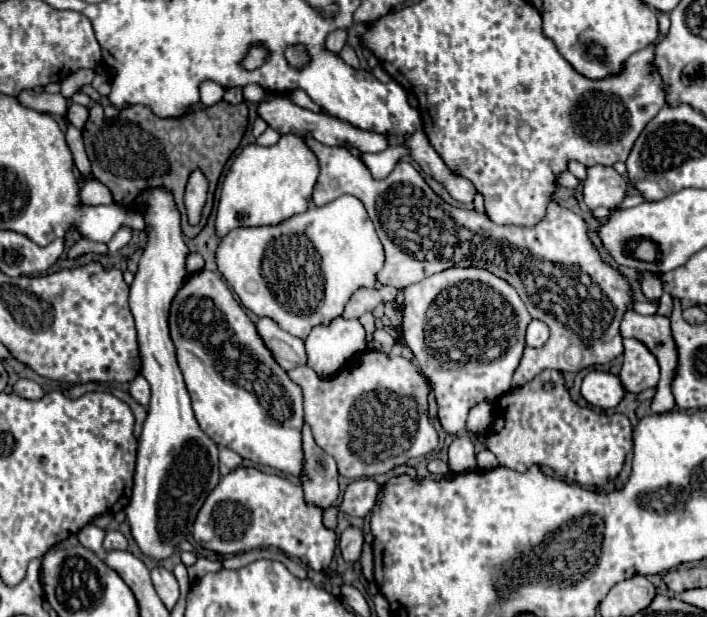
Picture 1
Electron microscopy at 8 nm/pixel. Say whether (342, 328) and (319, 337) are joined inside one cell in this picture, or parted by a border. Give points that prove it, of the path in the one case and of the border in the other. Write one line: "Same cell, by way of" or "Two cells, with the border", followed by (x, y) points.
Same cell, by way of (331, 336)

